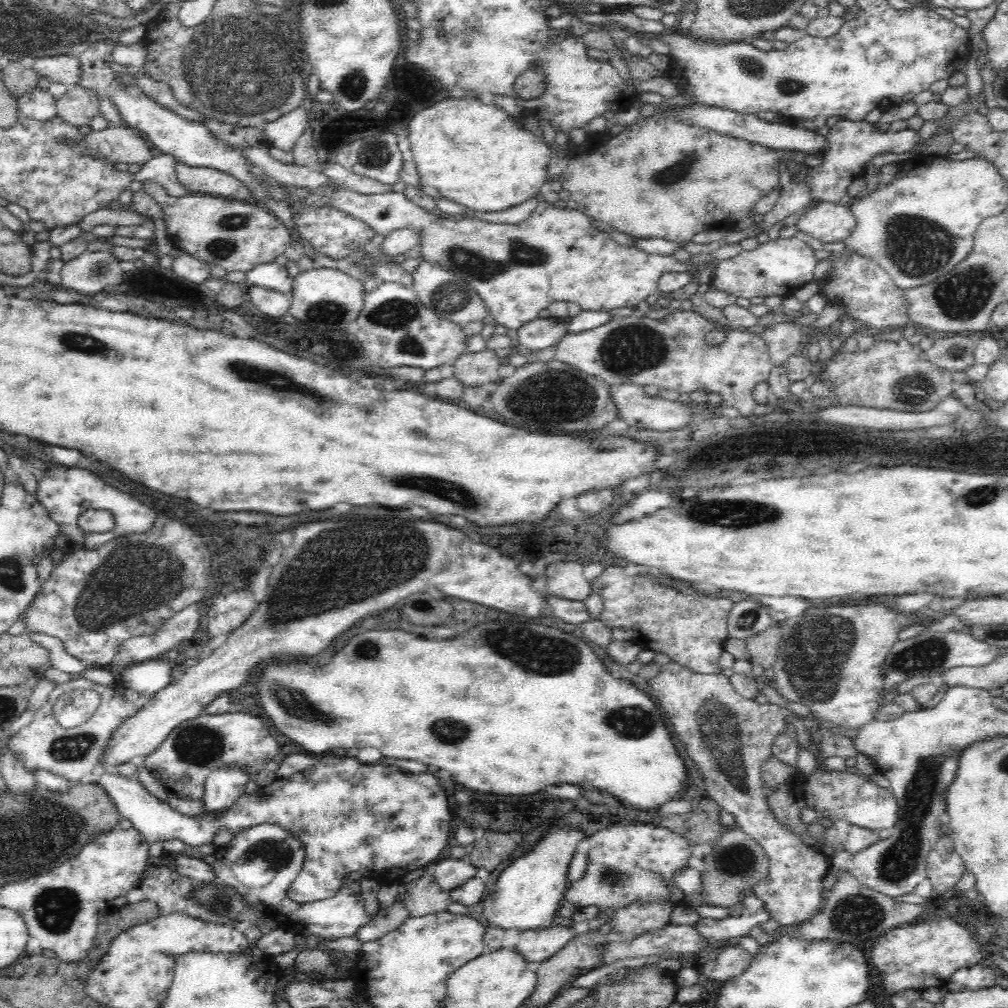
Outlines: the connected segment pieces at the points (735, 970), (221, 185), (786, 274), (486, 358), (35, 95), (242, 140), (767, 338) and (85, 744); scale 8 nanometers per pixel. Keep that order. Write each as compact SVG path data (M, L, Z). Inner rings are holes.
M730 946L705 963L700 972L714 982L728 982L746 972L752 958L753 956L740 946Z
M178 162L177 179L189 194L212 195L247 202L251 194L248 187L236 177L208 167L190 167Z
M771 235L764 238L757 249L741 250L737 256L719 261L710 286L737 298L749 299L752 296L765 297L771 294L784 297L799 286L815 280L814 272L820 261L814 252L807 240L799 235L789 239Z
M490 350L462 353L452 362L453 377L466 386L496 383L498 367L504 362Z
M36 88L32 92L16 97L18 116L46 122L56 117L55 98L44 89Z
M203 115L201 123L209 129L213 135L230 146L251 145L256 143L268 144L263 137L261 129L250 125L238 127L216 120L214 117Z
M796 321L776 323L765 327L759 337L766 347L772 366L784 366L783 362L787 358L800 353L802 324Z
M58 683L46 704L34 714L31 722L8 738L7 747L20 755L20 759L24 761L28 770L46 769L52 774L65 778L69 783L86 781L90 770L99 764L101 752L111 732L114 732L120 723L124 723L138 712L134 704L124 701L124 698L114 689L114 685L95 683L92 686L92 692L98 693L101 699L96 712L82 726L64 728L60 726L53 713L56 701L61 698L60 683Z

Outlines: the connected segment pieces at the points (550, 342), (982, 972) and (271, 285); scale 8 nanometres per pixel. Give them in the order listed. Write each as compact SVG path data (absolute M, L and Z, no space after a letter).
M538 317L517 330L516 348L528 350L528 352L538 352L544 348L550 348L568 334L568 329L567 331L565 329L566 325L564 325L563 319Z
M974 965L957 970L946 983L948 992L962 992L988 988L1001 982L999 972L994 972L988 967Z
M275 261L257 264L245 273L245 278L246 287L260 286L276 292L291 290L292 278L288 276L286 268L282 268L281 263Z

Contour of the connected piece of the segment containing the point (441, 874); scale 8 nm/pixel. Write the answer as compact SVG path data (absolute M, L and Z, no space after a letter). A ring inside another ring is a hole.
M444 859L431 866L436 883L444 895L450 896L476 876L477 870L467 859Z

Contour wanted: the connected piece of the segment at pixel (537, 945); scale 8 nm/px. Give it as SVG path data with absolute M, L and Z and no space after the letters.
M557 925L550 930L522 932L516 940L514 950L528 964L538 964L569 944L574 939L573 931L573 928Z

